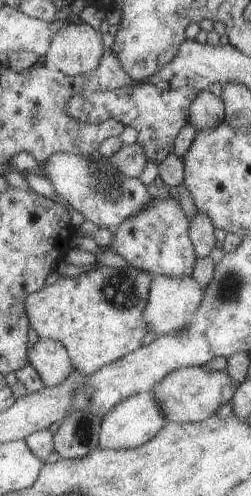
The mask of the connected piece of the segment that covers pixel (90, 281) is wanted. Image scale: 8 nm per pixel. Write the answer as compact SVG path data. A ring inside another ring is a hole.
M129 264L117 268L99 266L77 277L61 277L27 299L26 308L31 325L41 339L63 342L75 369L92 374L143 346L143 337L150 332L144 312L149 305L153 279L154 275Z

